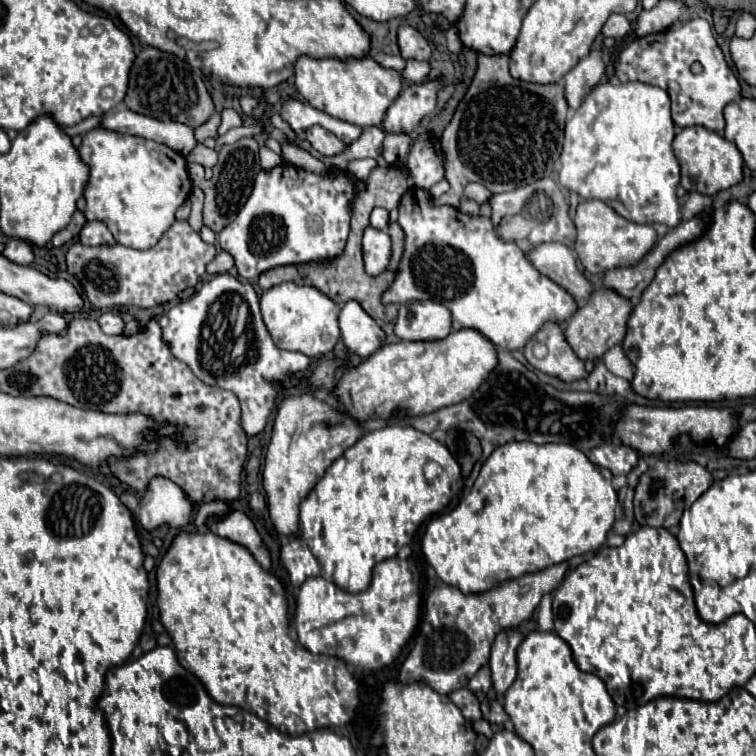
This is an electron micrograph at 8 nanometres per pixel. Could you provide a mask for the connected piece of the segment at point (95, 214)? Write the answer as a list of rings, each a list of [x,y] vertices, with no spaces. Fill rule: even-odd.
[[[103,127],[83,135],[79,155],[91,167],[89,185],[85,187],[87,221],[105,223],[107,229],[113,233],[115,241],[125,247],[151,249],[159,241],[159,237],[175,223],[175,211],[187,201],[191,193],[191,179],[187,175],[185,157],[167,145],[159,145],[155,141],[147,141],[143,137],[135,137],[127,133],[115,133]]]

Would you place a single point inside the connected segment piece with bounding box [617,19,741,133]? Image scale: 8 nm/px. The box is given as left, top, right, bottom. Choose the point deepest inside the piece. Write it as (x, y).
(699, 99)

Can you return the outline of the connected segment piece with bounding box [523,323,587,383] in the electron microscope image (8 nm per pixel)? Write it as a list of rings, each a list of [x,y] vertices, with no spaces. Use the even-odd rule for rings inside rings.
[[[545,323],[525,345],[523,349],[527,361],[547,373],[547,375],[553,375],[553,377],[559,377],[561,381],[577,381],[577,379],[583,379],[587,373],[585,373],[585,367],[583,367],[583,361],[575,355],[575,351],[571,349],[571,345],[567,343],[567,337],[563,333],[563,327],[559,323]],[[535,345],[545,345],[547,347],[547,355],[545,357],[535,357],[533,355],[533,347]]]

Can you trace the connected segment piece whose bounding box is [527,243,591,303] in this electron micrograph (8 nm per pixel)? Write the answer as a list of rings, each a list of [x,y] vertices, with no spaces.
[[[541,243],[533,247],[527,257],[539,273],[561,285],[577,303],[591,293],[591,283],[577,269],[577,257],[571,247],[563,243]]]

